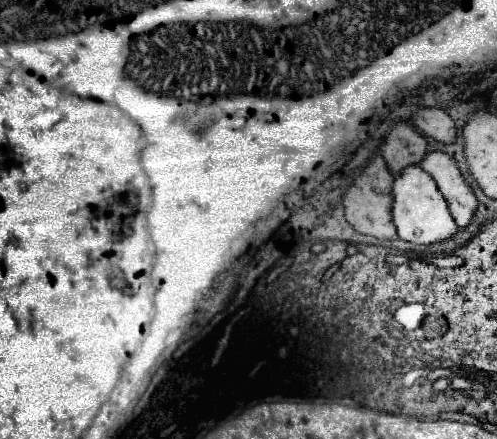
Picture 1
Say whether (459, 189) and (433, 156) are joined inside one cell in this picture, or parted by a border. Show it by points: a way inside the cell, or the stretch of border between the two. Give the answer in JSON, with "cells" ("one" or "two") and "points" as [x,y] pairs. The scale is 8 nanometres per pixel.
{"cells":"one","points":[[441,174]]}

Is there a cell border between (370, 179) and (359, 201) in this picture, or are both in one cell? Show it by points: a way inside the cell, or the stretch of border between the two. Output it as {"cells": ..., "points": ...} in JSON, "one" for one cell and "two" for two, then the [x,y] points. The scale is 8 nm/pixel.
{"cells":"one","points":[[361,201]]}

